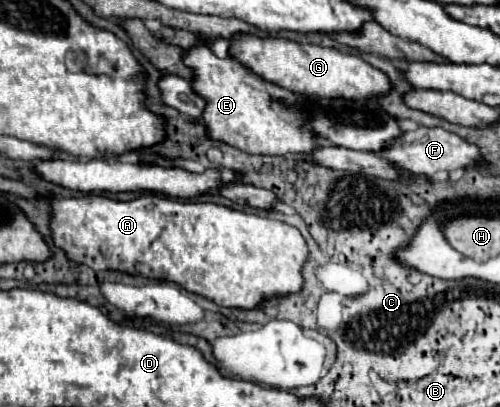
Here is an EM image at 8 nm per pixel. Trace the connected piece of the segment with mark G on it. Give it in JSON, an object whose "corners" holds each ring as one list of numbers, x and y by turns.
{"corners":[[236,33,230,39,230,57,258,73,262,79,282,85,294,93,306,93,310,97,346,97,346,99,370,99,390,89,388,77,362,61,356,55,340,53,332,47,318,47,312,43,296,43,282,37,258,37,252,33]]}

